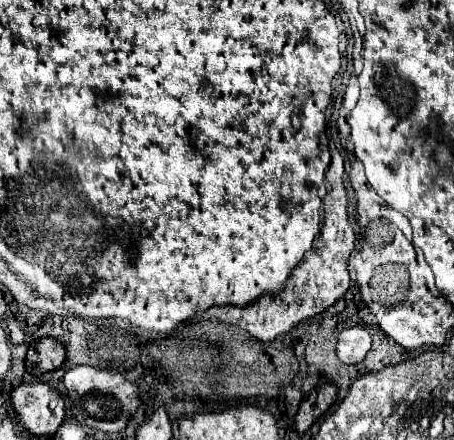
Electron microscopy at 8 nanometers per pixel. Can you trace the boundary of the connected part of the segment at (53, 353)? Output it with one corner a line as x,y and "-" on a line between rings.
43,337
29,345
27,351
27,371
33,375
43,375
47,371
55,371
65,363
65,345
55,337

